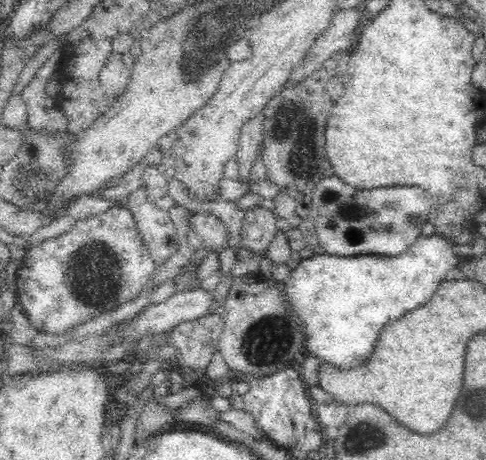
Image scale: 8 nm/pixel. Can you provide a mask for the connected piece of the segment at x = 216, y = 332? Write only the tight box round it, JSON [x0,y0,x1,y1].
[172,313,223,373]

